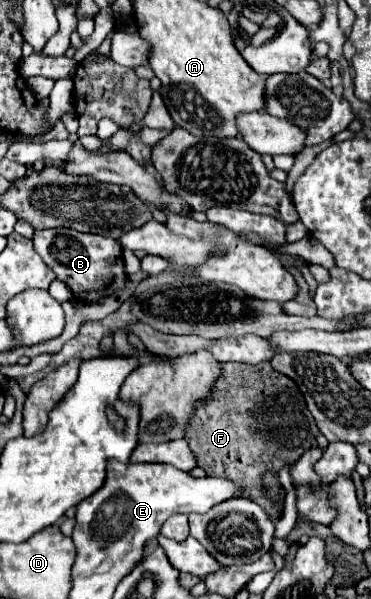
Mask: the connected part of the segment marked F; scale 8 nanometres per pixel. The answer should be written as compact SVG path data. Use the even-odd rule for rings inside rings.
M262 361L258 365L220 363L220 369L222 375L216 379L210 397L204 401L196 401L194 413L190 415L186 425L184 439L190 445L190 451L196 455L198 467L202 467L208 477L224 477L234 485L240 485L244 493L242 497L256 501L260 507L266 509L272 521L278 521L282 515L282 503L264 497L264 475L278 473L282 467L298 461L300 455L312 447L312 441L316 441L320 429L312 413L308 411L298 385L290 377L274 371L268 361Z

